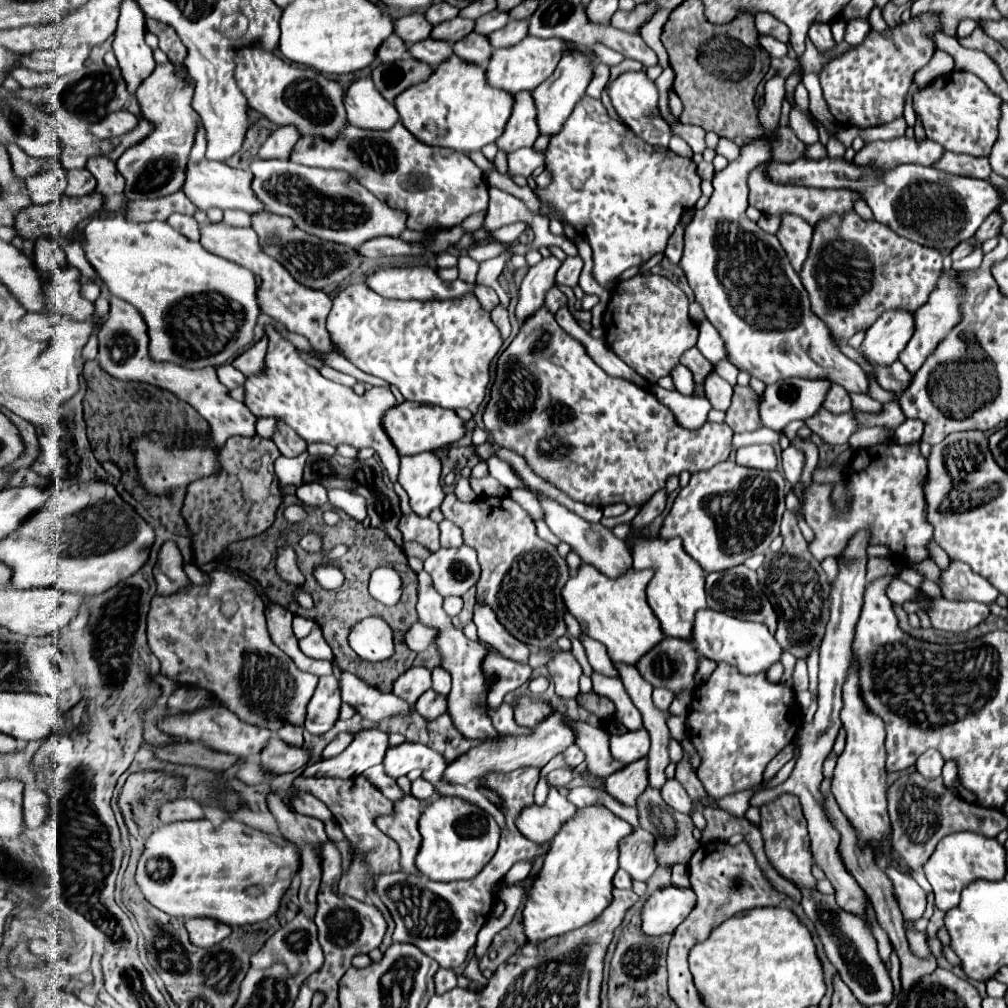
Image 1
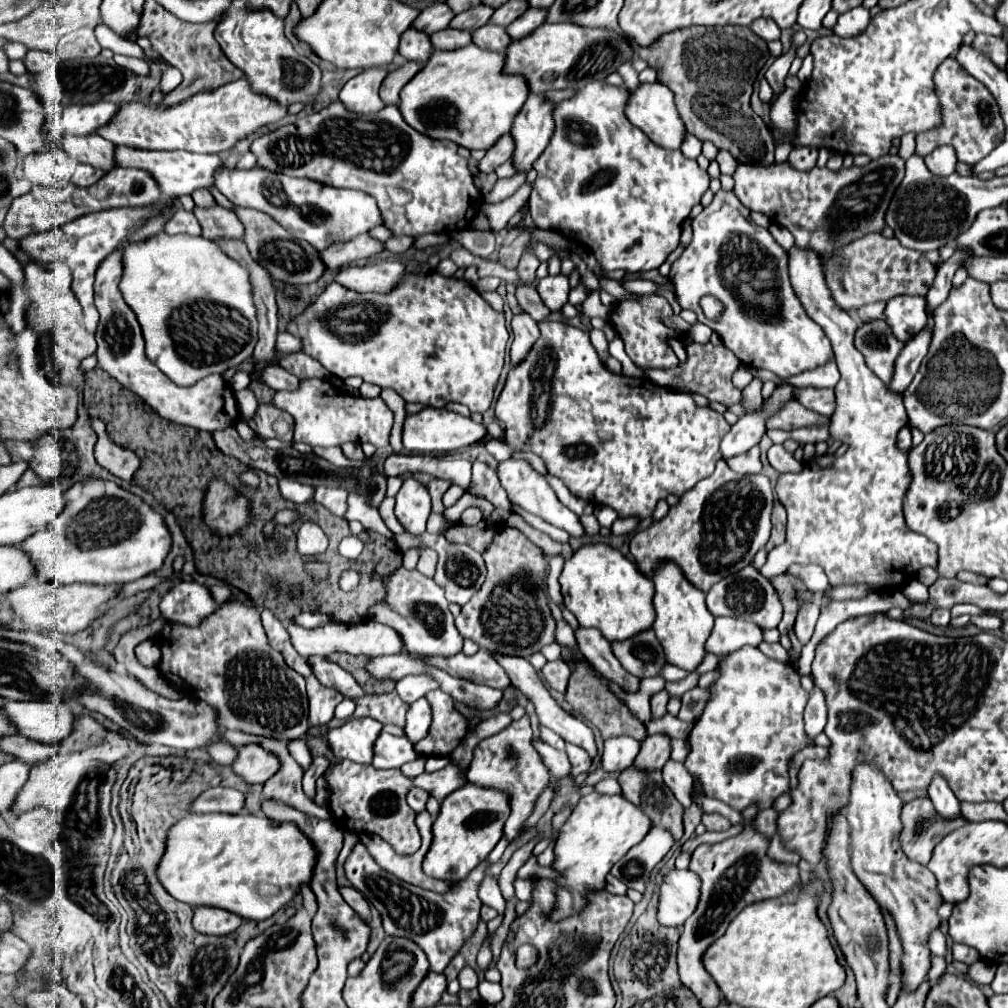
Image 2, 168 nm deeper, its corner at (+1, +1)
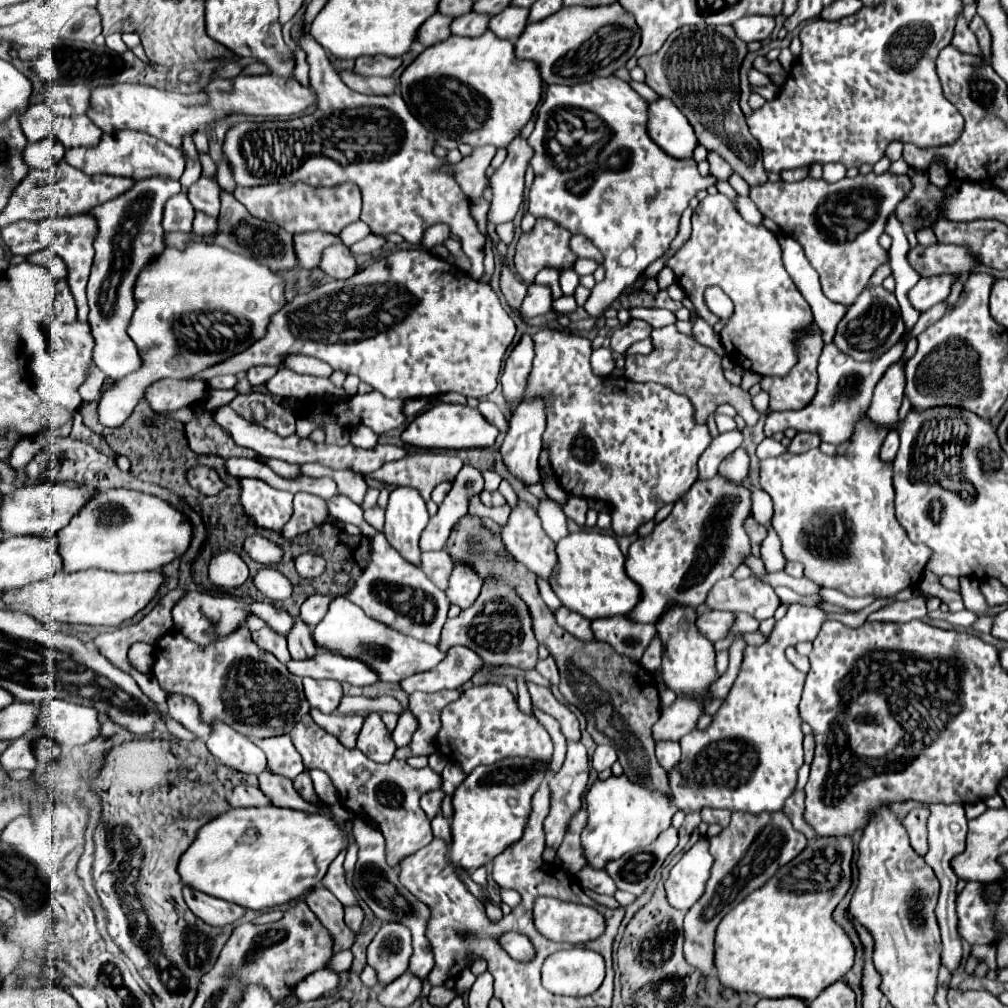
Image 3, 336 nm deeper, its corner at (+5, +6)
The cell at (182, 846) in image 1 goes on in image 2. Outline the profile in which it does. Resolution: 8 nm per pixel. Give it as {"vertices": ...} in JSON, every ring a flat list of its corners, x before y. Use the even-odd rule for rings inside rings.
{"vertices":[[207,813,207,815,189,815,181,819,167,837,167,851,161,859,157,875,165,889,183,903,189,905,209,905,225,911,233,911,243,919,263,921,285,907,299,887,311,881,313,869,317,863,315,845,299,831,295,823,279,823,269,817,249,815,249,813]]}

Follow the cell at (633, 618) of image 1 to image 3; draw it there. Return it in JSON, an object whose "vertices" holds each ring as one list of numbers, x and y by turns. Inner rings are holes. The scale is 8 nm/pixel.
{"vertices":[[579,530,557,544,557,564,551,574,551,588,565,608,587,620,627,616,641,602,641,590,633,580,629,580,623,564,625,556,613,536,595,530]]}

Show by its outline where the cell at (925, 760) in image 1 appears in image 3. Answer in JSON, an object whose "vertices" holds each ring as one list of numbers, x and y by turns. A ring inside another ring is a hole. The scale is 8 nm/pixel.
{"vertices":[[931,804,929,806,931,816,927,822,929,828,929,852,925,854,927,864,933,868,933,872,937,874,939,882,941,882,941,896,939,896,939,904,937,904,937,922,941,928,941,938,943,938,943,964,949,968,949,972,953,972,959,962,961,962,961,938,957,934,957,912,955,912,955,884,957,884,957,876,953,874,951,868,951,858,957,856,959,852,965,850,965,834,967,834,967,818,965,818,965,808,961,804]]}

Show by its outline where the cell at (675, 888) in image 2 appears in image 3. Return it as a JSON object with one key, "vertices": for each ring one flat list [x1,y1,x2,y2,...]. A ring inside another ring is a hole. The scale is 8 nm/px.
{"vertices":[[707,840,697,842,681,856,681,860,669,870,669,878,665,880,665,894,673,908,685,912,701,898,711,864,713,856,709,854]]}

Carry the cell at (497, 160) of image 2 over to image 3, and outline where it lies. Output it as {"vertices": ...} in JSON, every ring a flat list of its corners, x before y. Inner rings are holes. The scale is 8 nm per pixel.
{"vertices":[[481,146,481,148,475,148,471,156,465,156,459,164,451,164,447,170,451,174,455,174,459,186,463,188,463,192,475,200,483,194,483,190,487,188,489,180,485,176,485,170,489,168,493,156,495,156,495,150,493,146]]}

